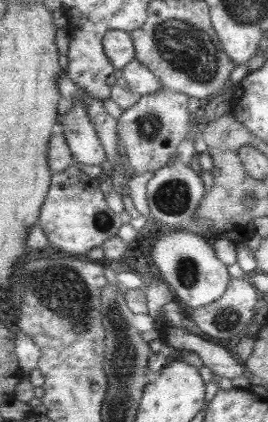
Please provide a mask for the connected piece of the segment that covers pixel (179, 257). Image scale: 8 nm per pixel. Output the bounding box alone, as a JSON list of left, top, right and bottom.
[149,230,230,310]

